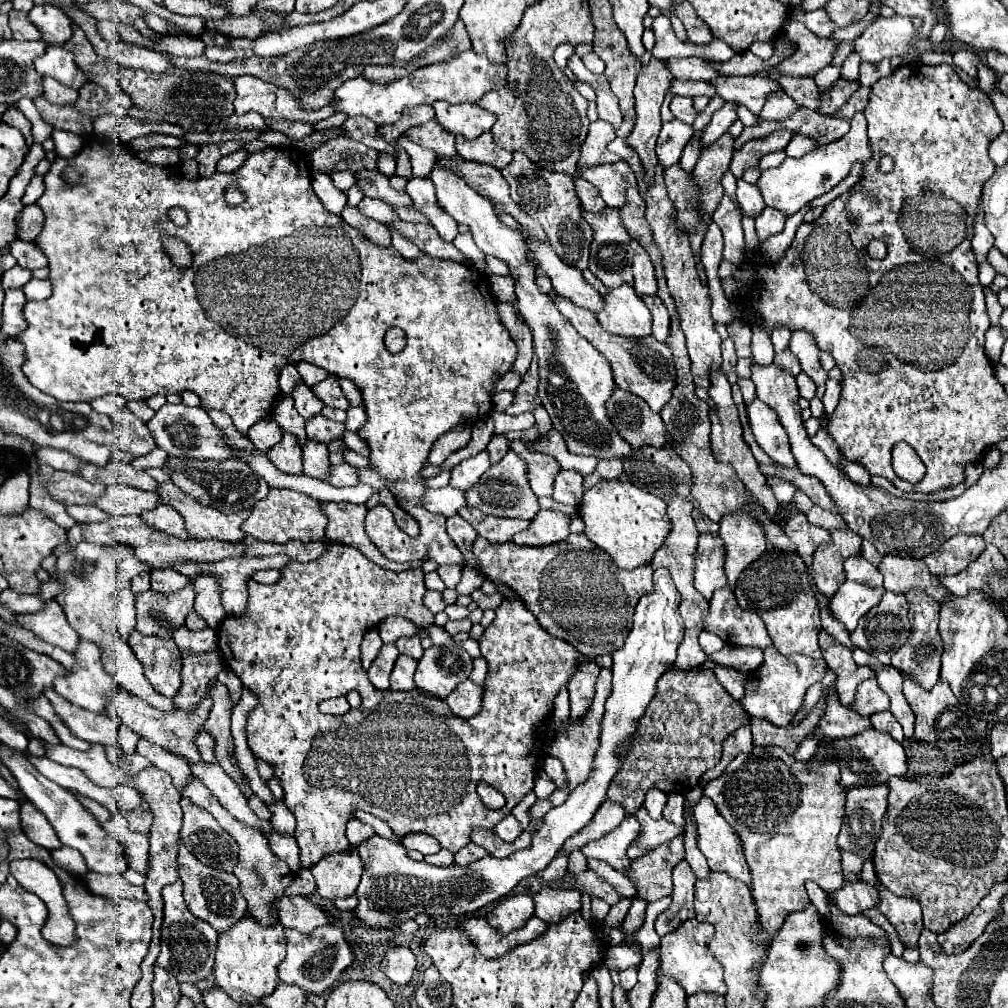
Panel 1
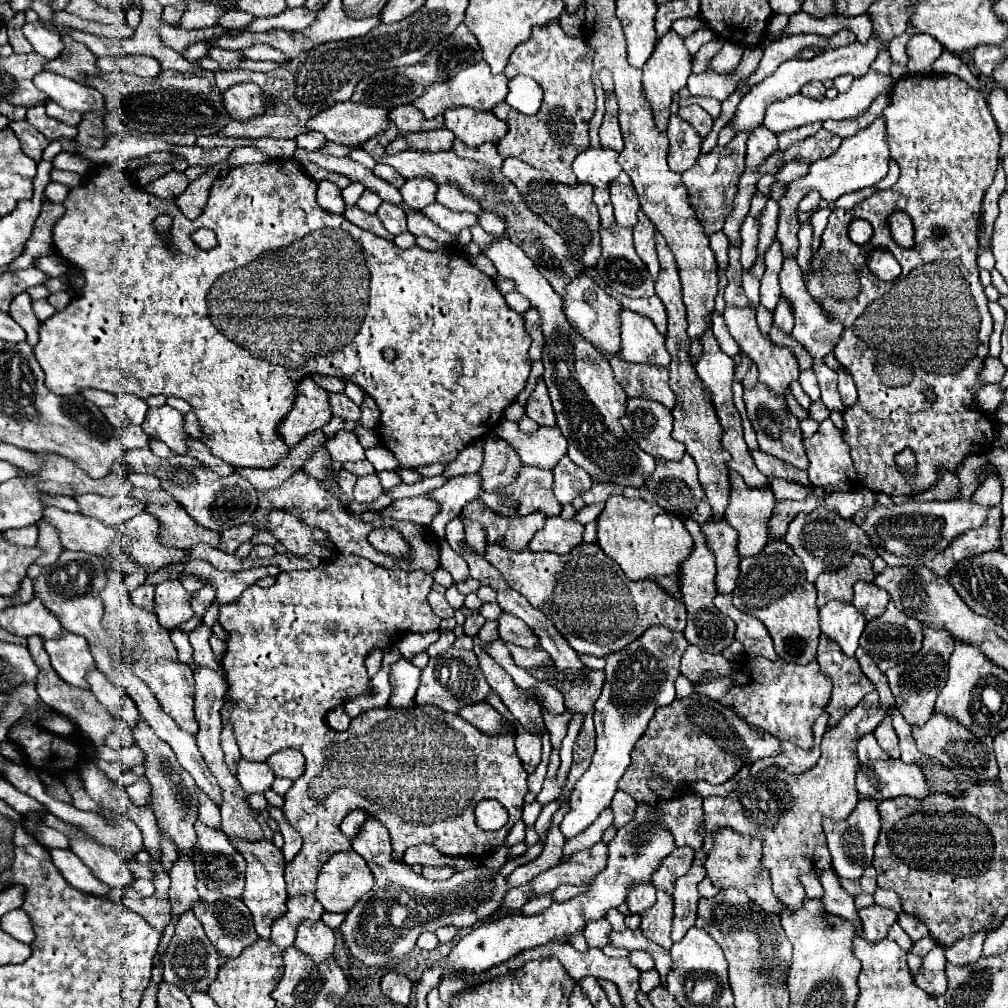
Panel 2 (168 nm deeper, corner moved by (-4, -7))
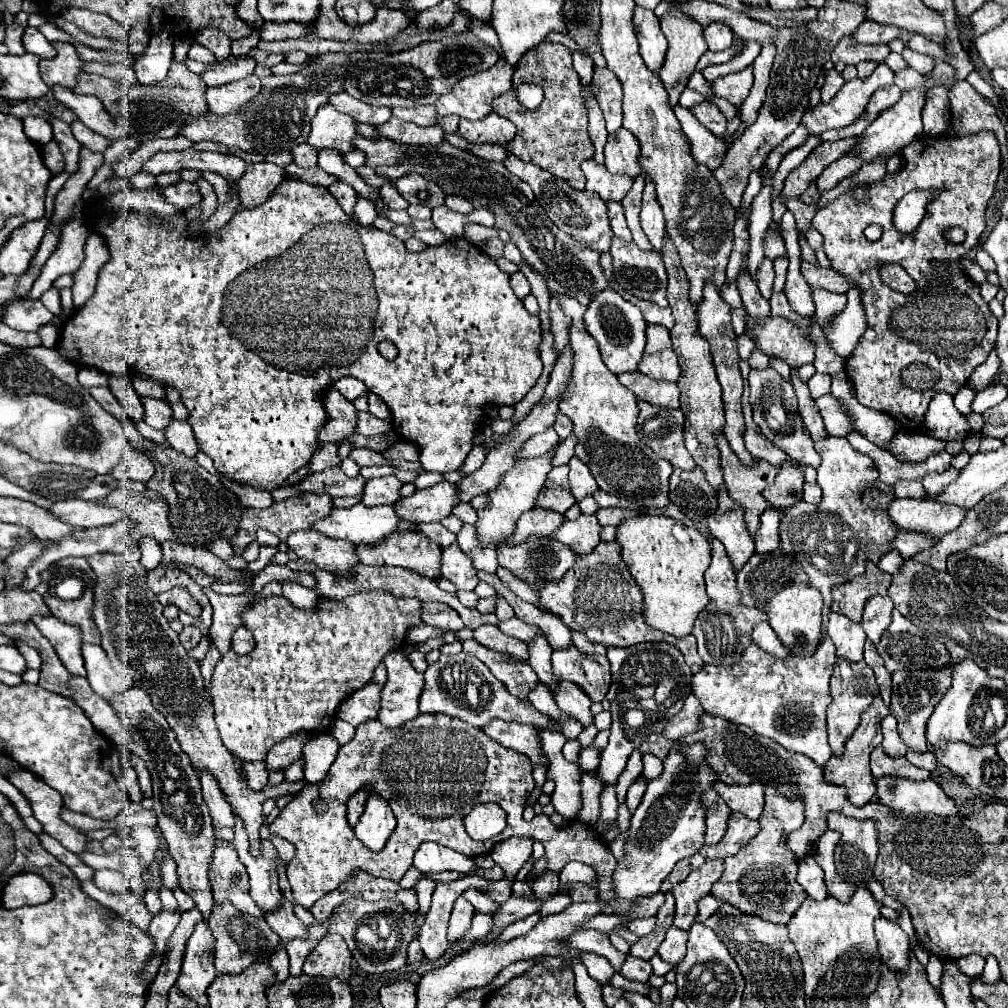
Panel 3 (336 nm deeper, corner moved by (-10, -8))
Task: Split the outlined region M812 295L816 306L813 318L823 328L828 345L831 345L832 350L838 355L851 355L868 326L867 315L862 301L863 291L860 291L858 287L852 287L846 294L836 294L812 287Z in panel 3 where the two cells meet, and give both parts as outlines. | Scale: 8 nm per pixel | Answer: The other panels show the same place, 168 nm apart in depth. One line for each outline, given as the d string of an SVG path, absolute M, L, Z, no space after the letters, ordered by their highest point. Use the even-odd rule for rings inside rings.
M812 287L812 295L816 306L816 312L813 318L825 330L831 324L833 316L845 310L848 298L846 294L836 294L815 287Z
M852 287L847 291L847 306L843 312L833 316L831 324L824 330L828 345L838 355L848 356L867 330L868 320L862 301L863 291Z

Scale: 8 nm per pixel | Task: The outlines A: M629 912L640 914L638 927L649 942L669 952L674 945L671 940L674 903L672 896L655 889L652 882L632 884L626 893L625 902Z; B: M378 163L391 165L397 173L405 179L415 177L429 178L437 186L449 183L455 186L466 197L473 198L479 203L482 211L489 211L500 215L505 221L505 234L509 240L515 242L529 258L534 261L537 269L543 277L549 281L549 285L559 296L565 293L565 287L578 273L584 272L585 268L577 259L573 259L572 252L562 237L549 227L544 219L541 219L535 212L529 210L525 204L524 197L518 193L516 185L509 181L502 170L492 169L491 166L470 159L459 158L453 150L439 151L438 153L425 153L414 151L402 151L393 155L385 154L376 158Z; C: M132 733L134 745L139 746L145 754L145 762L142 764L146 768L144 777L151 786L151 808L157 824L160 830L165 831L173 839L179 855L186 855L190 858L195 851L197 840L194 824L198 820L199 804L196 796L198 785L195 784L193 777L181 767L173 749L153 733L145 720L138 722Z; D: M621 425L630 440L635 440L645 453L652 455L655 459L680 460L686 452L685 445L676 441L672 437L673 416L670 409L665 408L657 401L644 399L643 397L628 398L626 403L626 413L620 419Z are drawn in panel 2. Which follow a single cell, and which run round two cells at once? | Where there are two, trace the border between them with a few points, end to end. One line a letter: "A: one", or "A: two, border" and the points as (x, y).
A: two, border (657, 890), (654, 902), (639, 913)
B: one
C: one
D: one

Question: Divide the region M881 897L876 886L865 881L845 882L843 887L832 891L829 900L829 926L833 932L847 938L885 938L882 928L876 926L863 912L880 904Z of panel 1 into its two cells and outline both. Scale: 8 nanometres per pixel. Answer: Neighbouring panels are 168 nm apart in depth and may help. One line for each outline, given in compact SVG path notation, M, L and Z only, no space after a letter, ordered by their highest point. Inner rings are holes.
M865 881L845 882L843 887L832 891L832 903L847 915L859 915L880 904L881 897L876 886Z
M831 898L829 900L829 911L829 926L831 926L833 932L837 932L841 936L846 936L847 938L875 937L888 939L888 935L885 935L882 928L876 926L872 920L869 920L868 916L864 916L863 913L859 915L844 914L835 903L832 903Z

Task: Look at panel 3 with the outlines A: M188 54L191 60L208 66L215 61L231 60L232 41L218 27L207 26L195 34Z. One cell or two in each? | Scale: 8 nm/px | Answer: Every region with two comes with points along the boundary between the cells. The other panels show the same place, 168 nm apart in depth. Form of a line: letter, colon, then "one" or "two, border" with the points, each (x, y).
A: two, border (194, 41), (206, 47), (216, 60)

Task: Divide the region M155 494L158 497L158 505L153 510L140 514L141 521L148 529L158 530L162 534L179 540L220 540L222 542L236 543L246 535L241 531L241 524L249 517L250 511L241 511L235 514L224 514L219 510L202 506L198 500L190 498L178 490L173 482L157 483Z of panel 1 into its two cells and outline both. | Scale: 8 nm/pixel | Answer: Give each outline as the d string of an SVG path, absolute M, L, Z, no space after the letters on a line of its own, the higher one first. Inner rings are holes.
M173 482L157 483L155 494L158 497L158 505L167 505L174 508L178 514L181 514L184 521L185 531L189 533L190 539L193 540L220 540L222 542L236 543L246 535L241 531L241 524L249 517L250 511L241 511L235 514L224 514L219 510L202 506L198 500L190 498L188 494L184 494L178 490Z
M157 505L153 510L141 513L140 518L148 529L158 530L162 534L179 538L179 540L190 540L189 533L185 531L181 514L178 514L174 508L167 505Z

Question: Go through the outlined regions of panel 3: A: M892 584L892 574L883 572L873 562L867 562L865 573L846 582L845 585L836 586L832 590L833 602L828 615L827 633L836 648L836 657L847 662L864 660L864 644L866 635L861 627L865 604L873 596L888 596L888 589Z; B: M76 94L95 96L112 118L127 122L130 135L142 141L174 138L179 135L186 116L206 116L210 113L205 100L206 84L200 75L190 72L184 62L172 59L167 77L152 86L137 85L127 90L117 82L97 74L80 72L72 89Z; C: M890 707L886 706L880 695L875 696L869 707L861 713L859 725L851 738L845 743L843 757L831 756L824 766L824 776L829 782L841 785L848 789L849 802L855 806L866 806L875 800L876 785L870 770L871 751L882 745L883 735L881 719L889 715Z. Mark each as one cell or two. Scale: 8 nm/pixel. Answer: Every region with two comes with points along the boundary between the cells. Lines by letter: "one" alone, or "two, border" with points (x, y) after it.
A: two, border (832, 611), (846, 617), (859, 623)
B: one
C: one

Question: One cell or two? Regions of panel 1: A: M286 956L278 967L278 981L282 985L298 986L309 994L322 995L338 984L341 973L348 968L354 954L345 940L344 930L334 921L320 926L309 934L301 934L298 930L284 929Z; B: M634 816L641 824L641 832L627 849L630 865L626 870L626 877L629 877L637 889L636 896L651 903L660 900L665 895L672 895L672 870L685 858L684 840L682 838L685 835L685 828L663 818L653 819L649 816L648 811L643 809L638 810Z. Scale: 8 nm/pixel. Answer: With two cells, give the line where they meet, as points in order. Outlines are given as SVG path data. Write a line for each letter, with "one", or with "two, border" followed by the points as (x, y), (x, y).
A: one
B: two, border (681, 837), (676, 836), (668, 839), (647, 853), (630, 861)

